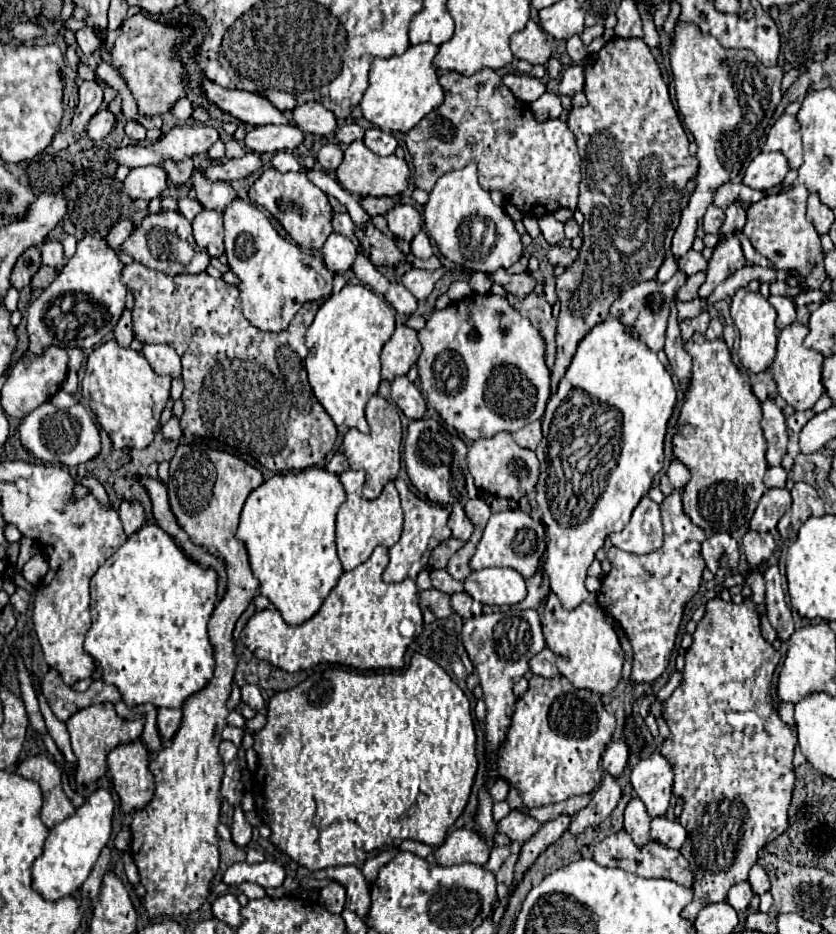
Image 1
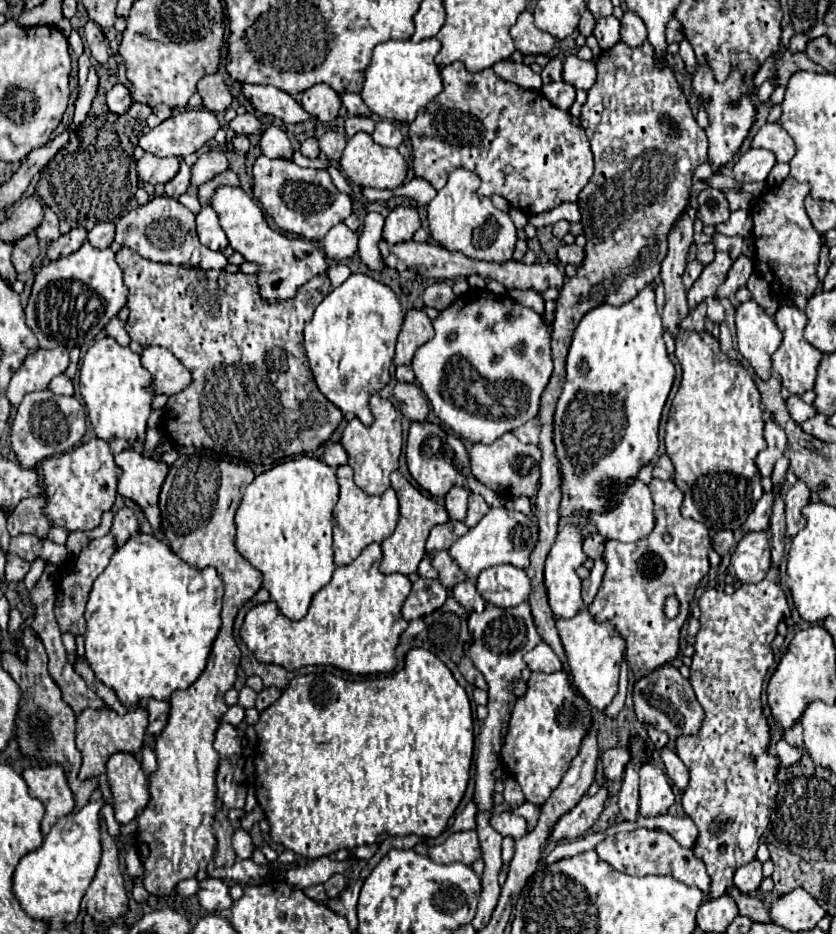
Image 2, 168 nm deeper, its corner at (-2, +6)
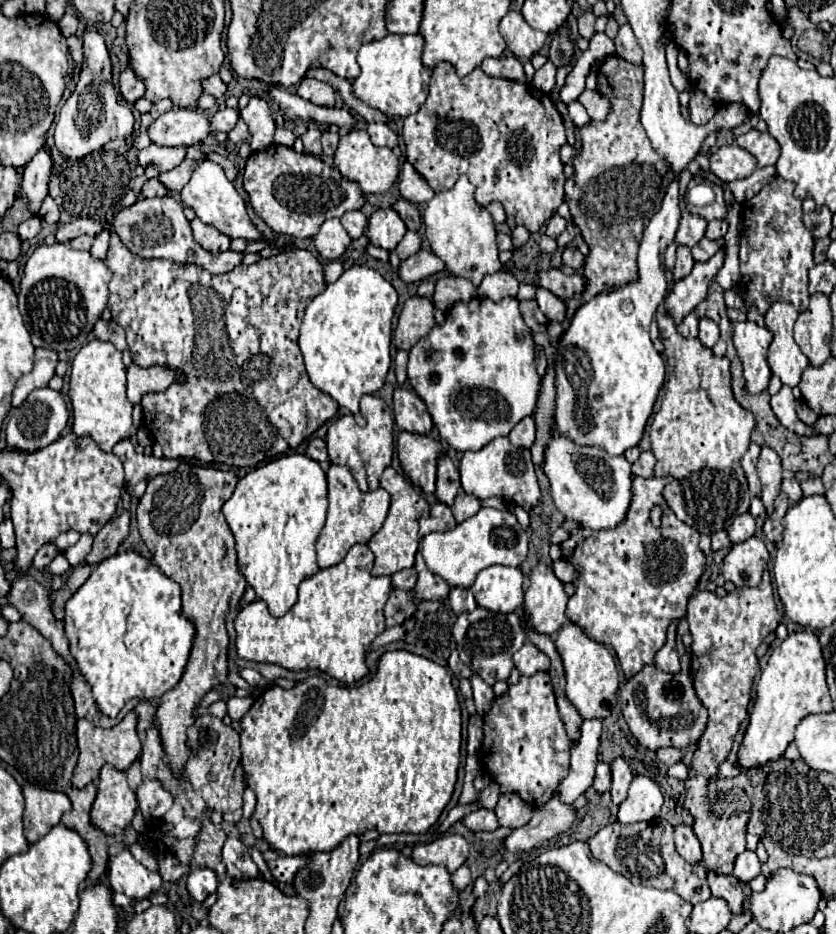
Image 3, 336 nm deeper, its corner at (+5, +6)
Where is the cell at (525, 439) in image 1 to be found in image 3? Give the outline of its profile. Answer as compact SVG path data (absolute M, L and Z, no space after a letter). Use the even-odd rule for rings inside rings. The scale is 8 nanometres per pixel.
M531 416L523 418L511 432L509 432L509 440L515 444L515 446L521 446L521 448L531 448L533 442L535 442L535 420Z

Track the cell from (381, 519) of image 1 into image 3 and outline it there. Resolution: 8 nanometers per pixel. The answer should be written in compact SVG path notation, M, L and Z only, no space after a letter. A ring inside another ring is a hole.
M331 464L329 472L327 472L327 482L329 482L327 522L315 542L319 568L329 568L329 566L339 564L353 544L357 544L357 542L365 544L381 528L381 524L385 522L387 512L389 512L389 494L383 488L363 494L357 488L357 480L345 466Z

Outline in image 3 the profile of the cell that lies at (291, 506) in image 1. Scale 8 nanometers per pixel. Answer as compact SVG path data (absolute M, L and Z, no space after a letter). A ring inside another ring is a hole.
M305 454L283 456L245 474L237 482L233 496L223 504L223 514L235 536L239 572L255 590L257 598L267 602L269 612L273 616L285 616L297 602L299 582L319 570L315 556L315 540L325 524L327 514L327 474L319 466L319 462L311 460Z

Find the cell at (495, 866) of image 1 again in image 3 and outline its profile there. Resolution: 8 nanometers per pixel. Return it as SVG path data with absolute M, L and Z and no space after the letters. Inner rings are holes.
M463 864L459 870L455 870L451 874L451 880L453 880L453 886L457 888L457 892L463 892L465 886L471 884L471 872L469 872L469 868Z

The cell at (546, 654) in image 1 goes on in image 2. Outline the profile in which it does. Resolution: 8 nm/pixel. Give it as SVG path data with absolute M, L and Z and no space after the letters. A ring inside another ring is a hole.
M540 642L534 650L530 650L526 656L524 656L524 662L528 664L528 668L534 672L556 672L556 670L562 670L562 662L560 658L552 652L552 648L548 648L548 644Z

